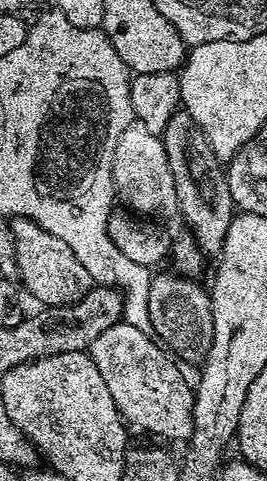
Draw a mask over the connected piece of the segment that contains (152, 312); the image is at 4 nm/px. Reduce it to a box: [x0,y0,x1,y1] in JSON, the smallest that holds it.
[149,272,213,363]

